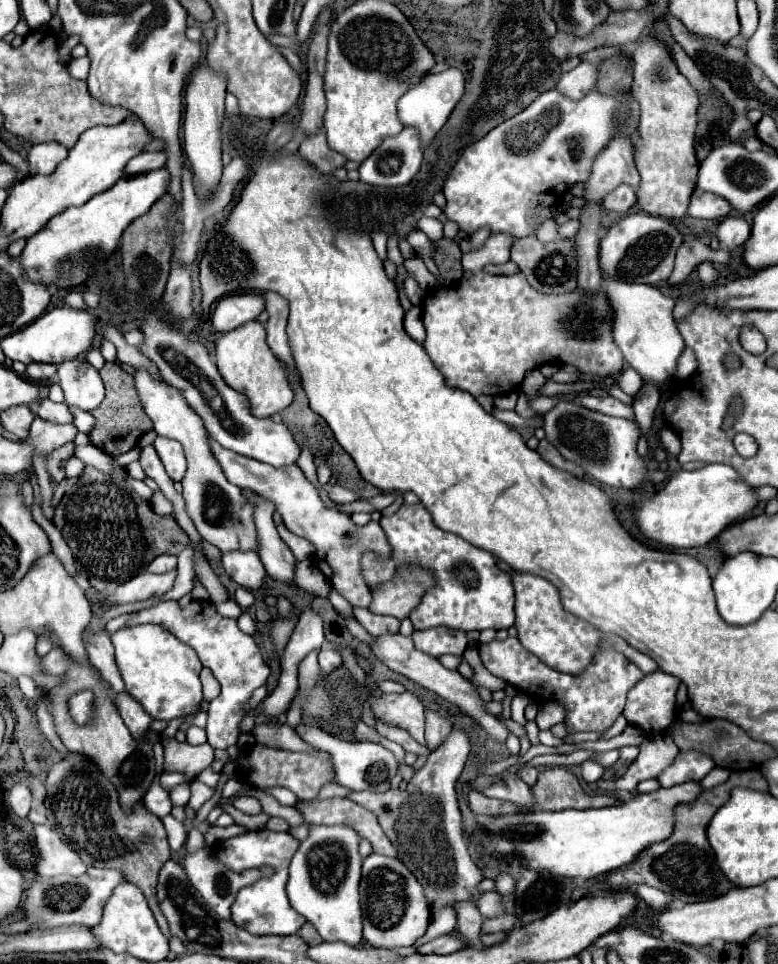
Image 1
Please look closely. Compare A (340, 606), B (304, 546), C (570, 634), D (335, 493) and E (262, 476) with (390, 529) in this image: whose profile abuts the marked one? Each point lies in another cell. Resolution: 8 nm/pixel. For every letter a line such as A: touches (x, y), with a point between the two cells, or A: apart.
A: apart
B: apart
C: touches (514, 597)
D: apart
E: touches (376, 555)

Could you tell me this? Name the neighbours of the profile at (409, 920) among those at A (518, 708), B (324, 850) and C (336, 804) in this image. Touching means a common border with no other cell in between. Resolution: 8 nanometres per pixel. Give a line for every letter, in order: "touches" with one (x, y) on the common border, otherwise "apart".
A: apart
B: touches (359, 900)
C: touches (383, 854)

